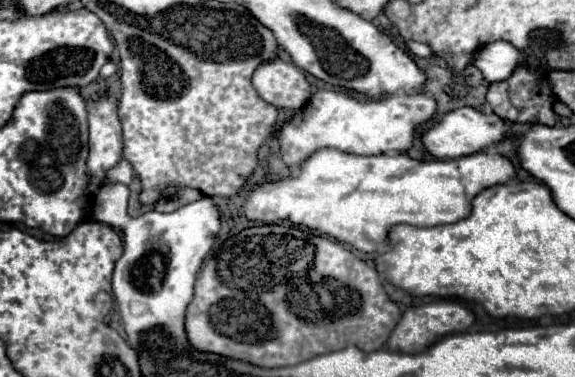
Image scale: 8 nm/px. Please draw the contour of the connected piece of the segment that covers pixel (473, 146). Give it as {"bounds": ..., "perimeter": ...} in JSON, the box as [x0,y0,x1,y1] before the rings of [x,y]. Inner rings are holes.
{"bounds":[422,107,508,159],"perimeter":[[[462,107],[462,109],[454,109],[450,113],[446,113],[440,123],[436,123],[430,131],[426,131],[422,135],[422,141],[430,155],[434,155],[438,159],[456,159],[456,157],[464,157],[464,155],[474,155],[486,147],[500,143],[506,137],[506,131],[508,131],[508,127],[506,127],[504,119],[500,119],[498,115],[494,115],[494,113],[484,115],[474,107]]]}

